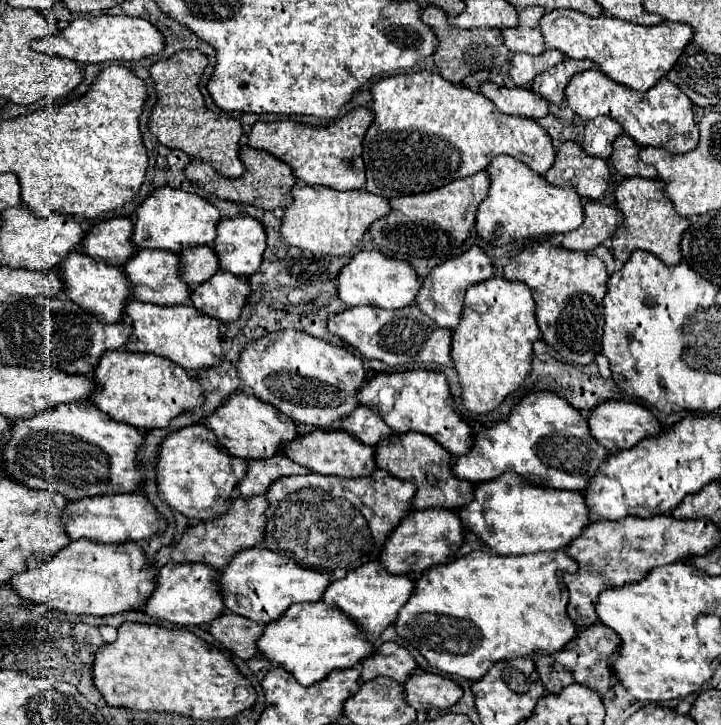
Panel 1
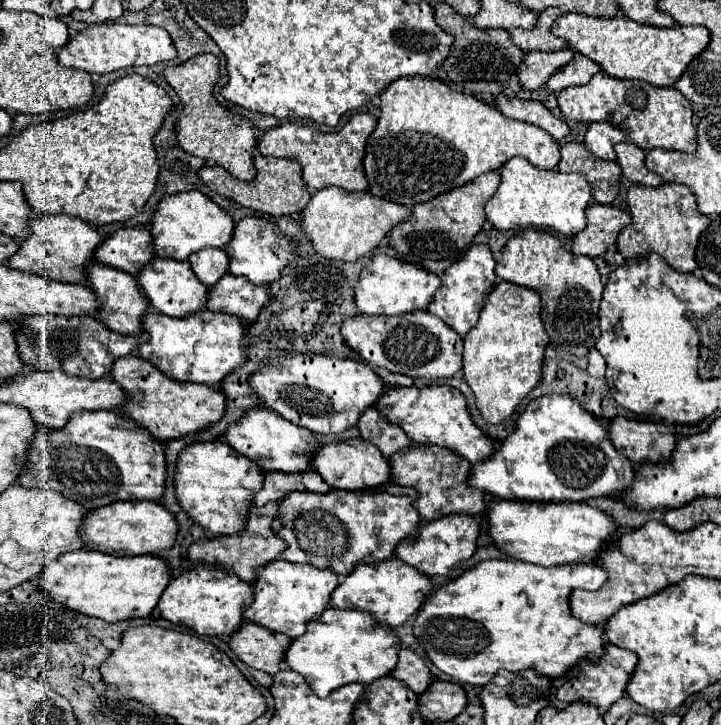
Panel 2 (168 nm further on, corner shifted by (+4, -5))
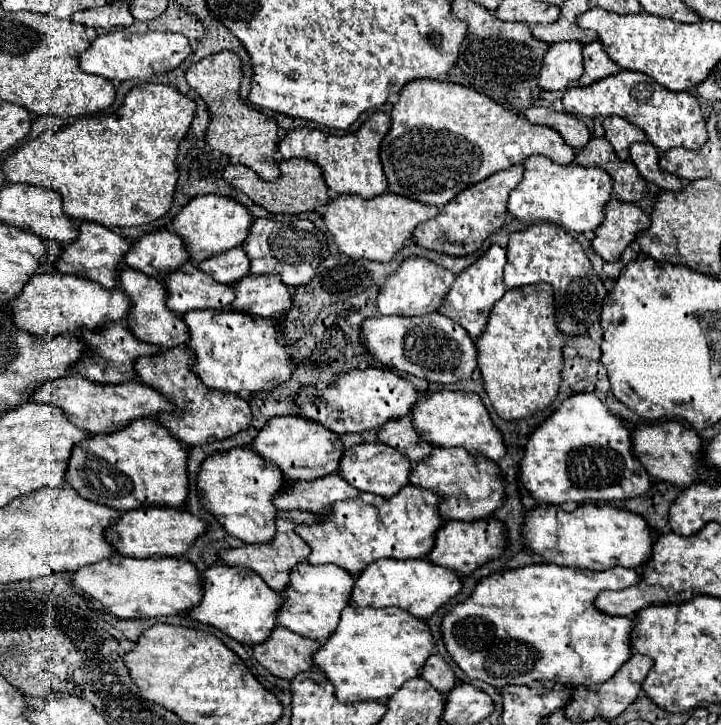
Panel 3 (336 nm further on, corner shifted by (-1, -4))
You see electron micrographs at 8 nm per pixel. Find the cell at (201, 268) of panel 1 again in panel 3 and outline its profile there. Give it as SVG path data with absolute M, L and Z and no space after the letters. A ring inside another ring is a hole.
M233 248L221 254L213 254L213 258L203 260L199 268L209 276L213 276L215 282L233 284L241 276L249 274L249 258L243 252L243 248Z

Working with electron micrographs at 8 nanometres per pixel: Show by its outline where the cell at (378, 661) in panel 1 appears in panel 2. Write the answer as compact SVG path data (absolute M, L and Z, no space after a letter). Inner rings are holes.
M410 649L400 651L400 661L398 661L396 671L392 671L392 677L402 681L416 695L422 695L428 689L428 685L434 681L434 675L430 673L422 657Z

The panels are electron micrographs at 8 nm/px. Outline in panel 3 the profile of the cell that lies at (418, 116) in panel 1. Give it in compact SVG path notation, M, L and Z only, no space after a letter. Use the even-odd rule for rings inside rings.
M417 78L403 86L397 102L391 108L391 128L381 144L381 164L385 170L387 182L389 182L389 192L409 196L417 202L437 206L437 208L443 208L449 200L453 200L467 186L477 184L477 182L489 178L491 174L505 170L513 164L521 164L531 154L543 154L549 160L553 160L555 164L571 164L575 158L575 150L571 146L567 146L565 140L561 138L561 134L555 132L553 128L531 124L523 116L505 110L501 104L493 102L491 98L487 98L471 88L465 88L465 86L453 84L453 82L429 80L429 78ZM409 154L425 156L425 170L421 166L409 164L407 162ZM415 168L419 168L419 170L413 180L413 178L409 178L407 172L411 172Z

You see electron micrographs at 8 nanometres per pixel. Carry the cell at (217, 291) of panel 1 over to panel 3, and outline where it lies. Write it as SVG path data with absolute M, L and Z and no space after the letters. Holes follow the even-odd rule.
M243 276L233 284L235 300L231 308L249 316L277 318L283 316L291 306L291 290L277 276Z

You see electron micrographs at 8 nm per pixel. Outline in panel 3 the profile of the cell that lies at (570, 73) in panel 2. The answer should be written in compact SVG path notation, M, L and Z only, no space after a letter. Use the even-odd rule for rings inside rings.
M595 40L593 44L585 44L583 46L583 74L577 80L579 86L589 86L605 76L613 76L617 74L621 68L609 60L609 56L605 54L603 46L599 40Z

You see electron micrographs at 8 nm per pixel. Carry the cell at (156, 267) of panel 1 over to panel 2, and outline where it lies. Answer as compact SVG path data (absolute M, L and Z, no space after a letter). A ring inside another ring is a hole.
M156 257L154 263L150 263L142 269L142 273L138 275L138 283L142 287L142 293L148 297L152 309L156 313L162 313L168 317L182 319L186 315L192 315L192 313L204 309L204 303L208 299L208 287L202 281L198 281L198 277L190 269L188 261Z

